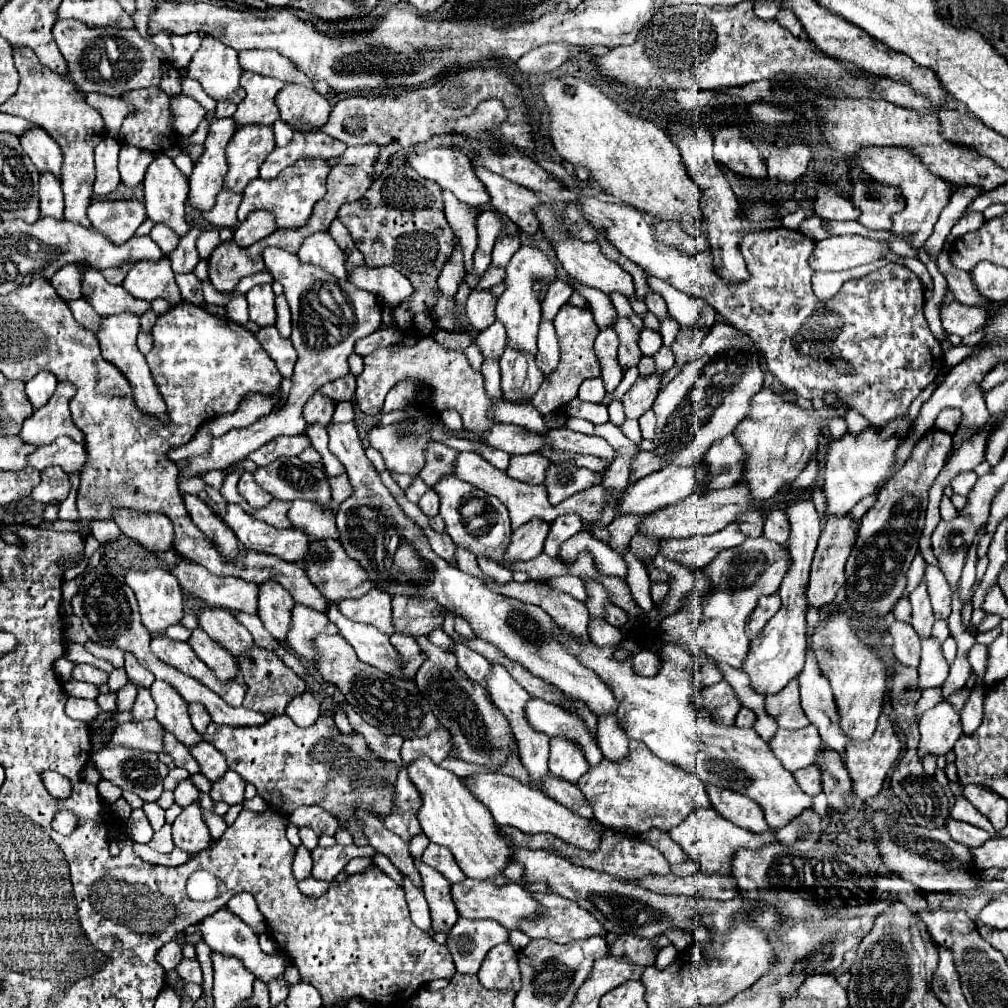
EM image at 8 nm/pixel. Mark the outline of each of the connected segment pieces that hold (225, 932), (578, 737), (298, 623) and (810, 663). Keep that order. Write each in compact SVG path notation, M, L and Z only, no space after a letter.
M226 908L218 910L218 914L212 914L210 918L204 918L200 924L200 932L202 932L202 940L210 946L212 952L238 958L254 974L254 978L258 978L262 982L270 982L284 974L284 968L286 968L284 958L280 954L274 954L274 956L264 954L258 946L258 936L254 934L254 930L248 924L244 924L238 916L228 912Z
M530 698L524 706L524 714L528 724L548 738L566 738L574 744L578 744L584 752L584 758L590 766L596 766L602 758L594 738L582 730L582 722L574 718L574 714L566 714L566 710L558 710L558 706L550 706L542 700Z
M296 604L292 610L292 626L288 630L286 642L290 644L290 648L304 658L306 662L314 664L314 648L312 648L312 640L318 636L318 632L326 632L326 634L336 634L336 626L330 626L330 620L326 618L326 614L318 614L316 610L310 610L302 604Z
M810 650L806 654L806 664L798 676L798 682L800 682L802 708L808 720L818 728L824 744L844 758L846 752L844 748L848 738L846 734L842 734L838 706L834 702L830 684L826 682L826 678L822 678L818 664L814 662L814 654Z

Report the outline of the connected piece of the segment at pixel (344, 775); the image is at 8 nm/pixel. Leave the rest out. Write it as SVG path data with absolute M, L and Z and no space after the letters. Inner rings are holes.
M286 714L256 728L232 728L212 722L204 732L204 740L214 744L226 756L228 768L254 784L258 794L284 816L300 804L320 804L348 826L352 804L366 806L378 816L386 814L386 806L390 806L390 782L398 766L374 758L360 734L340 734L332 716L320 716L310 728L298 728Z

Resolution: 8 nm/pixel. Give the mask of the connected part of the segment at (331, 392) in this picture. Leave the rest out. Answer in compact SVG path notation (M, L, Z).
M346 374L340 380L334 380L334 382L326 384L326 386L322 386L318 392L324 394L324 396L328 396L328 398L334 398L338 402L352 400L354 398L354 376Z

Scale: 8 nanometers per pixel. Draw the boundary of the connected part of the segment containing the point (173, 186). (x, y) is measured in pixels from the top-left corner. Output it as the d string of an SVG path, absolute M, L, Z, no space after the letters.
M160 154L146 170L144 204L148 220L170 226L178 236L186 234L184 206L188 198L188 178L174 166L172 158Z

